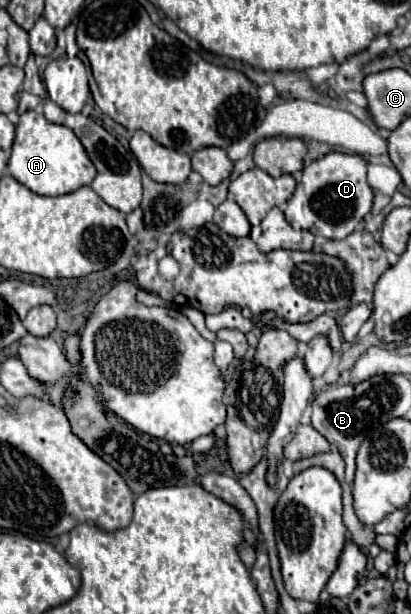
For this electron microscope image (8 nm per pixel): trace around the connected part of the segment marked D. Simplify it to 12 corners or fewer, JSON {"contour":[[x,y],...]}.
{"contour":[[361,155],[303,169],[285,219],[343,239],[371,211]]}

